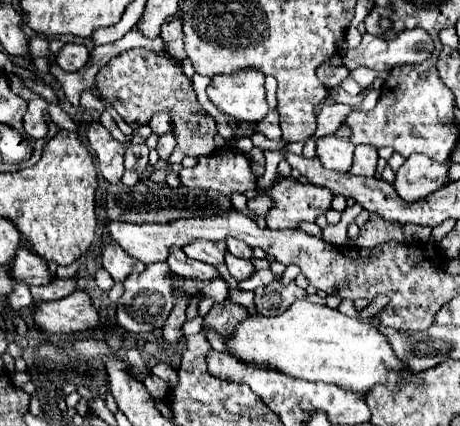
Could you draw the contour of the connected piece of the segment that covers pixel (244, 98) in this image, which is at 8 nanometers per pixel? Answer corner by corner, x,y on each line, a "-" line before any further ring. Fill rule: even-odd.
240,69
230,75
214,75
208,85
208,99
226,115
258,123
266,117
264,73
258,69

